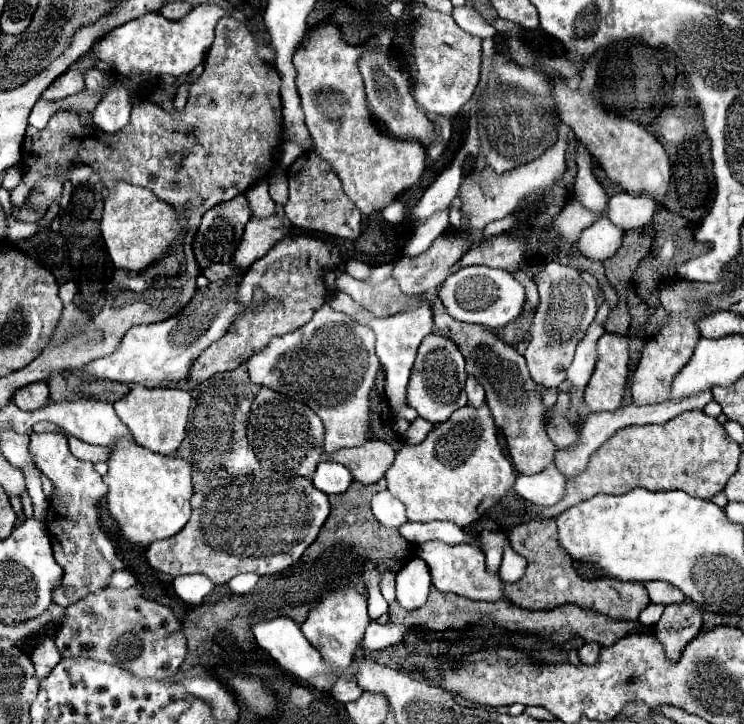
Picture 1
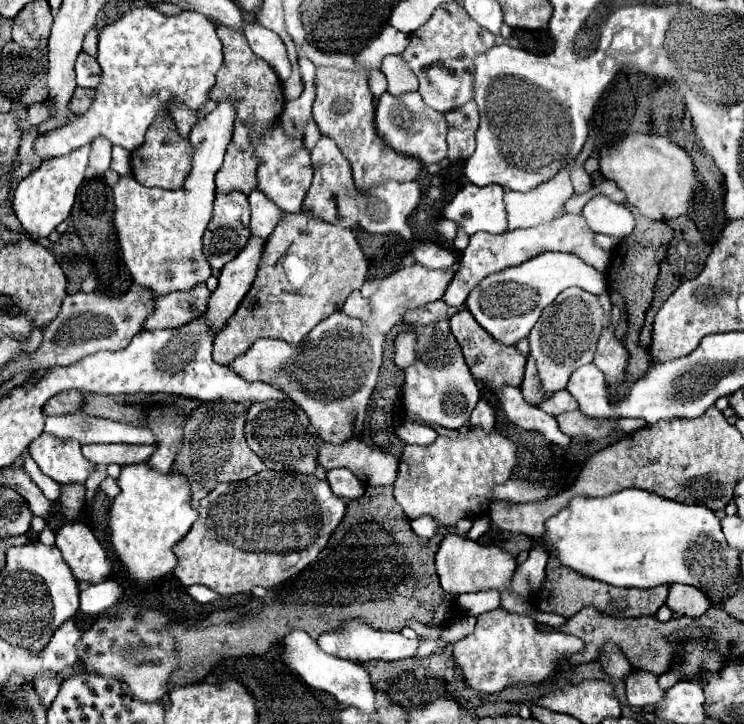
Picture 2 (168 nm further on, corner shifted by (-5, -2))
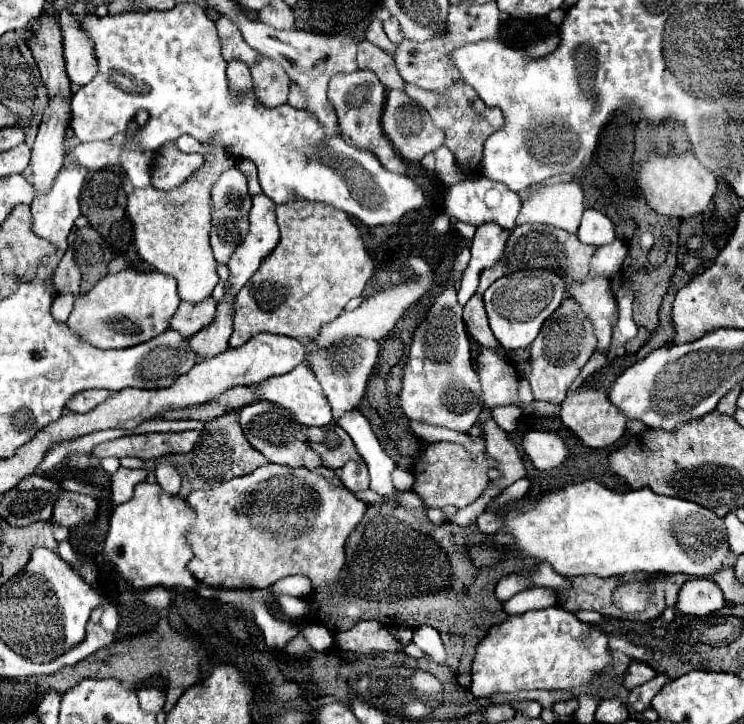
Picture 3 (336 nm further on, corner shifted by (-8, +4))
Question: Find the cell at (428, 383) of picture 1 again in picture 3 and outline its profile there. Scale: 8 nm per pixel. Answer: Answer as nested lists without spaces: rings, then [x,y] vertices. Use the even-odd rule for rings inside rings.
[[[462,248],[452,268],[452,280],[436,296],[436,302],[432,304],[426,320],[418,326],[414,334],[410,356],[404,366],[400,392],[400,406],[410,420],[426,422],[432,426],[444,426],[456,432],[468,432],[476,424],[478,414],[484,408],[478,374],[472,368],[470,340],[462,322],[462,306],[456,300],[454,286],[462,278],[468,262],[470,248]]]

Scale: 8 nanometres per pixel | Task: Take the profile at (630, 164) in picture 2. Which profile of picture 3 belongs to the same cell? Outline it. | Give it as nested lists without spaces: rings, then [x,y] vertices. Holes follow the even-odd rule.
[[[688,150],[682,156],[650,154],[648,160],[640,168],[638,188],[644,192],[650,208],[656,210],[658,214],[688,218],[688,216],[694,216],[694,214],[702,214],[712,204],[712,200],[718,192],[718,180]]]

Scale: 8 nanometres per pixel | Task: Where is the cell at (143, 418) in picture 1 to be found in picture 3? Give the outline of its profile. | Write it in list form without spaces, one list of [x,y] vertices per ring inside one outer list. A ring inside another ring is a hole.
[[[166,462],[156,464],[156,480],[164,492],[168,492],[172,496],[180,494],[180,474],[176,472],[176,468],[172,464],[166,464]]]

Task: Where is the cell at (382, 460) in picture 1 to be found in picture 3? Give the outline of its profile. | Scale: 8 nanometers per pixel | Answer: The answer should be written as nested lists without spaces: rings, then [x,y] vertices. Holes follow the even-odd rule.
[[[328,424],[322,428],[306,428],[308,446],[322,458],[328,468],[342,468],[348,460],[360,460],[356,446],[346,430],[338,424]]]

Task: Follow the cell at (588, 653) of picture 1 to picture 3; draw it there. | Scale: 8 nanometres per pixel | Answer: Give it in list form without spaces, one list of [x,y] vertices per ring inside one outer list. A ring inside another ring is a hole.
[[[634,660],[634,662],[628,666],[628,674],[626,674],[626,678],[624,678],[624,686],[626,686],[628,690],[632,690],[632,688],[636,688],[636,686],[640,686],[640,684],[650,682],[650,680],[656,678],[656,676],[658,676],[658,672],[652,670],[648,664]]]

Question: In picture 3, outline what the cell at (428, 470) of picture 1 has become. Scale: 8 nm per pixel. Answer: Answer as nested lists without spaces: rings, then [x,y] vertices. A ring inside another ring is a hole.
[[[438,442],[430,444],[418,458],[418,464],[414,466],[414,492],[418,492],[428,508],[442,508],[442,506],[468,506],[478,496],[482,490],[488,486],[488,470],[496,468],[496,462],[488,458],[488,454],[480,454],[478,458],[472,458],[464,446],[452,444],[452,442]]]

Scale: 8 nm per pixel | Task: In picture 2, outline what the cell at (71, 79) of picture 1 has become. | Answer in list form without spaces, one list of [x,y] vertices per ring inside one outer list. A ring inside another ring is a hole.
[[[43,100],[43,102],[35,102],[29,106],[25,122],[27,126],[39,126],[47,118],[49,118],[49,100]]]

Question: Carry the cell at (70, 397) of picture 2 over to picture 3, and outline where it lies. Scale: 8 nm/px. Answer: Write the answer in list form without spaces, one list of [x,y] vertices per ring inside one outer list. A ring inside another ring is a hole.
[[[84,390],[80,394],[76,394],[70,402],[68,402],[68,410],[70,412],[90,412],[94,410],[100,402],[106,402],[110,398],[108,390]]]

